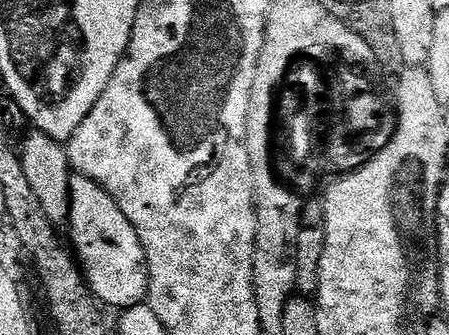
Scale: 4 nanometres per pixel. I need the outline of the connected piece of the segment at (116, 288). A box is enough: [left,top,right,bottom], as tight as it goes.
[68,174,150,310]

